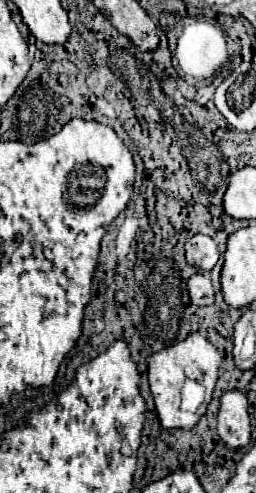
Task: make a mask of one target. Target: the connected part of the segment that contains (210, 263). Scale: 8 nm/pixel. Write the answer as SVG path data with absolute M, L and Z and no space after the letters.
M195 234L185 242L185 254L187 254L187 264L195 266L197 270L211 270L219 260L217 244L203 234Z

